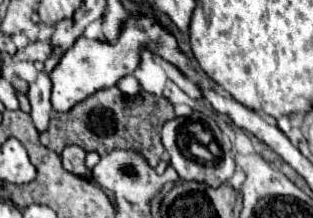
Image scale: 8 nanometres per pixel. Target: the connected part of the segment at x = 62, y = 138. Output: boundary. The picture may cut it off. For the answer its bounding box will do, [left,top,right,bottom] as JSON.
[39,86,175,168]

